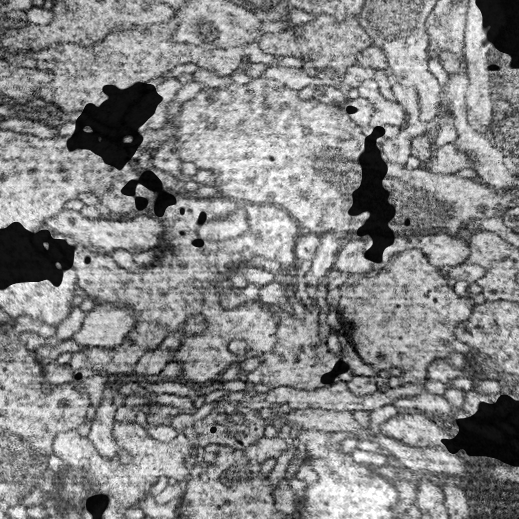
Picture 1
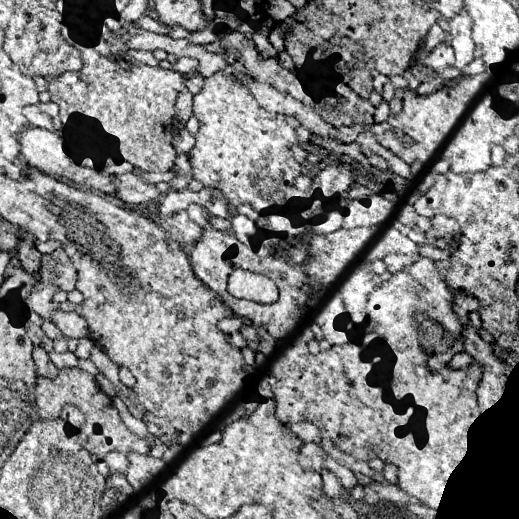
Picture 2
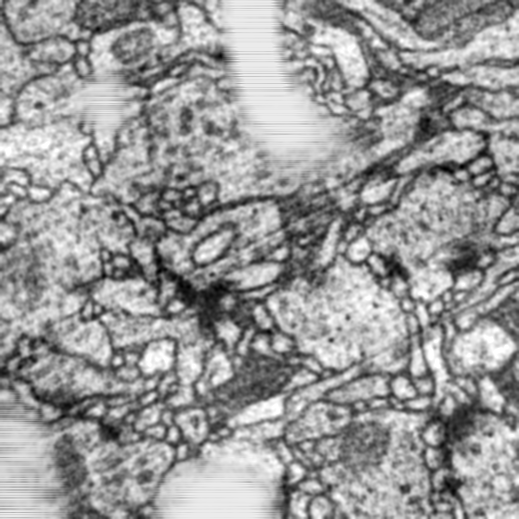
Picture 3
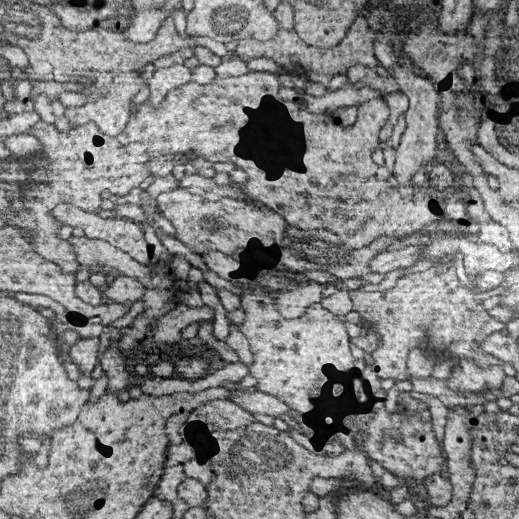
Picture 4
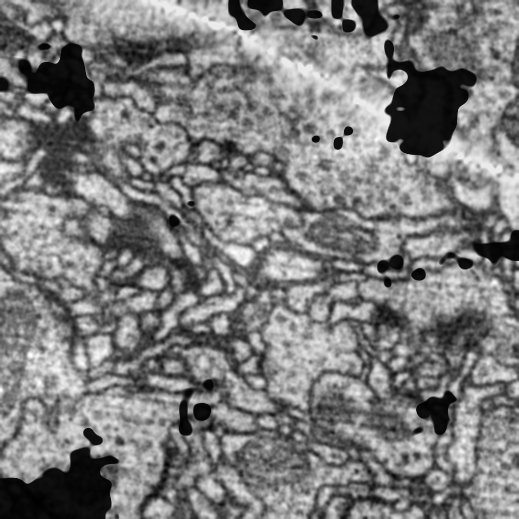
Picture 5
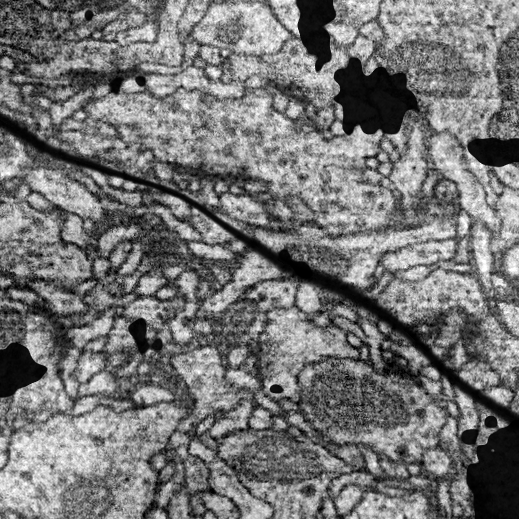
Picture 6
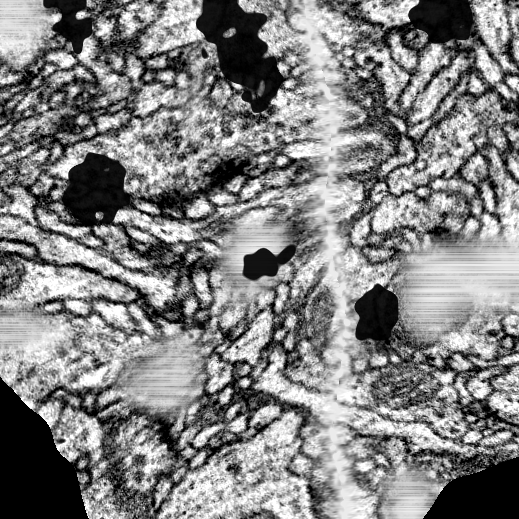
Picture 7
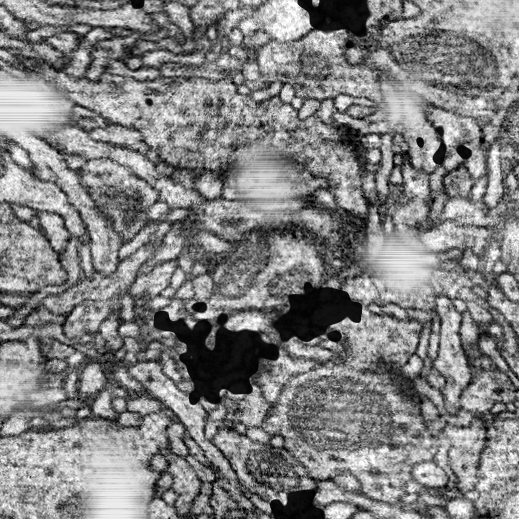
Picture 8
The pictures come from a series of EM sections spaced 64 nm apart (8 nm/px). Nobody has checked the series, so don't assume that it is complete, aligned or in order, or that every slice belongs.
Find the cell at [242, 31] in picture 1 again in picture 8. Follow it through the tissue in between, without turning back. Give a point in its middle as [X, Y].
[283, 17]

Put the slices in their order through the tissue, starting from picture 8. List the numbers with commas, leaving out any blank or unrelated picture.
8, 7, 6, 5, 4, 3, 2, 1

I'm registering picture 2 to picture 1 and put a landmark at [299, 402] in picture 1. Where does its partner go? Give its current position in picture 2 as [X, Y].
[256, 82]

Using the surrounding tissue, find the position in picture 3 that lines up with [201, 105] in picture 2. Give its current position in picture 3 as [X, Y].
[393, 304]

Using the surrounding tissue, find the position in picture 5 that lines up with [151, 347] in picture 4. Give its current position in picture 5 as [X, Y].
[167, 340]

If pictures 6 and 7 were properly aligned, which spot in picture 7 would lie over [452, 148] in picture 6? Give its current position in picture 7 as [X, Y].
[393, 2]

